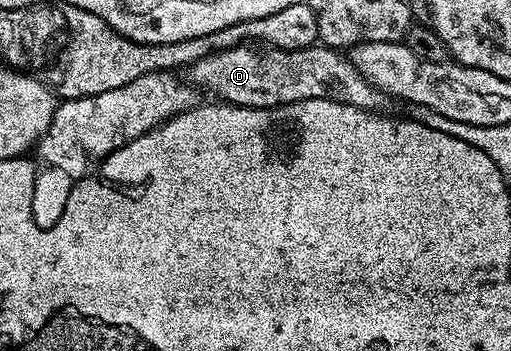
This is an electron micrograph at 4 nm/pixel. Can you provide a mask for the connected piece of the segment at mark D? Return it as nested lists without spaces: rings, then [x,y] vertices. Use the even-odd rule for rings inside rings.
[[[254,44],[233,46],[228,50],[218,50],[194,63],[189,67],[188,74],[191,83],[199,87],[206,86],[208,93],[218,97],[215,99],[232,106],[247,106],[257,110],[271,110],[284,104],[317,98],[343,102],[358,110],[371,112],[385,111],[388,103],[387,95],[364,80],[364,76],[356,72],[349,57],[321,44],[303,50],[259,48]]]

